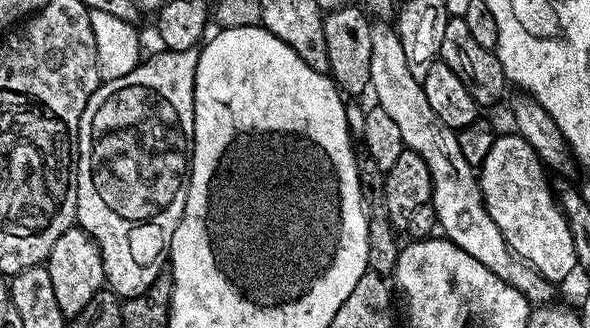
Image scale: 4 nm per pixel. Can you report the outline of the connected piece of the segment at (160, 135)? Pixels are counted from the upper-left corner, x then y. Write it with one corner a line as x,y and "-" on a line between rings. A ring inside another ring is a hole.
194,48
190,51
178,51
170,53
160,51
157,57
141,60
140,64
130,71
130,75
122,75
122,79
105,81
97,87
85,110
82,111
80,121
80,136
77,139
77,205
75,224
91,235
97,247
100,249
102,263
104,264
104,280
107,288
111,289
117,297
127,299
142,295
154,279
165,268
170,257
172,247
172,236
178,227
178,223
184,214
186,207
186,195
188,194
188,175
190,172
190,146
194,139
194,83
196,82
196,68
200,58
200,49

